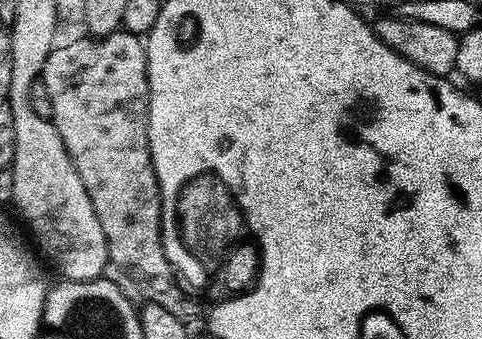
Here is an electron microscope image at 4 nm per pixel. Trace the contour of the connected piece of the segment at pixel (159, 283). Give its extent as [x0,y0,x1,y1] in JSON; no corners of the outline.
[40,30,198,322]

